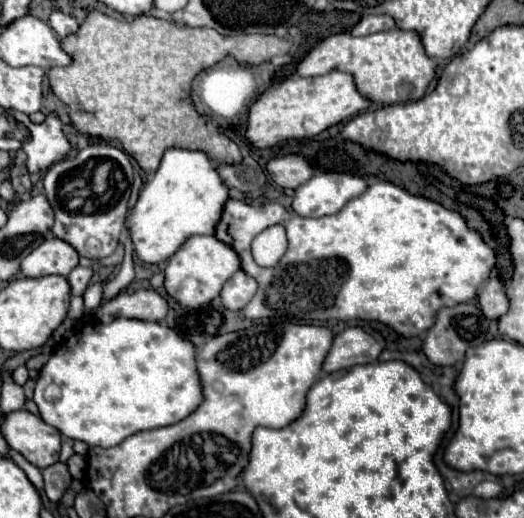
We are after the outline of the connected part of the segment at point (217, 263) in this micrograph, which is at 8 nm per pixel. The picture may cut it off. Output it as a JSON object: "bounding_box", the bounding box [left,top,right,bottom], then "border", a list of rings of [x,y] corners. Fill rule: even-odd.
{"bounding_box":[164,235,238,307],"border":[[[194,235],[186,239],[186,243],[168,259],[164,269],[164,289],[184,307],[202,307],[218,297],[222,283],[226,283],[226,279],[230,279],[230,275],[234,275],[234,271],[238,269],[238,255],[234,255],[230,247],[218,243],[218,239],[214,237]]]}

